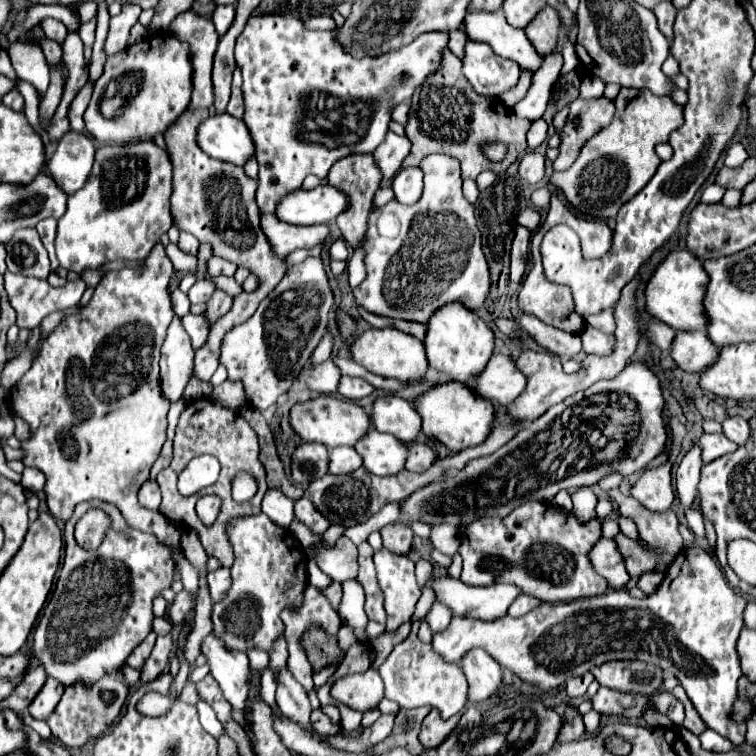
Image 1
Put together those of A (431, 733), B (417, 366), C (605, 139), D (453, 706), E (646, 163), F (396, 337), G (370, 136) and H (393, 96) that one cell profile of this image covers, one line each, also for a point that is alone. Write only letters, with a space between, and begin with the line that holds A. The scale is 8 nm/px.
A
B F
C E
D
G H

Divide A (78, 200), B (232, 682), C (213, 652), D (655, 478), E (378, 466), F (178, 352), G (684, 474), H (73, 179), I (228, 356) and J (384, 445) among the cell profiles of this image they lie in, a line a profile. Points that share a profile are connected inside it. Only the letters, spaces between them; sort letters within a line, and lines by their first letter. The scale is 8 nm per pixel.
A
B C
D
E J
F
G
H
I

